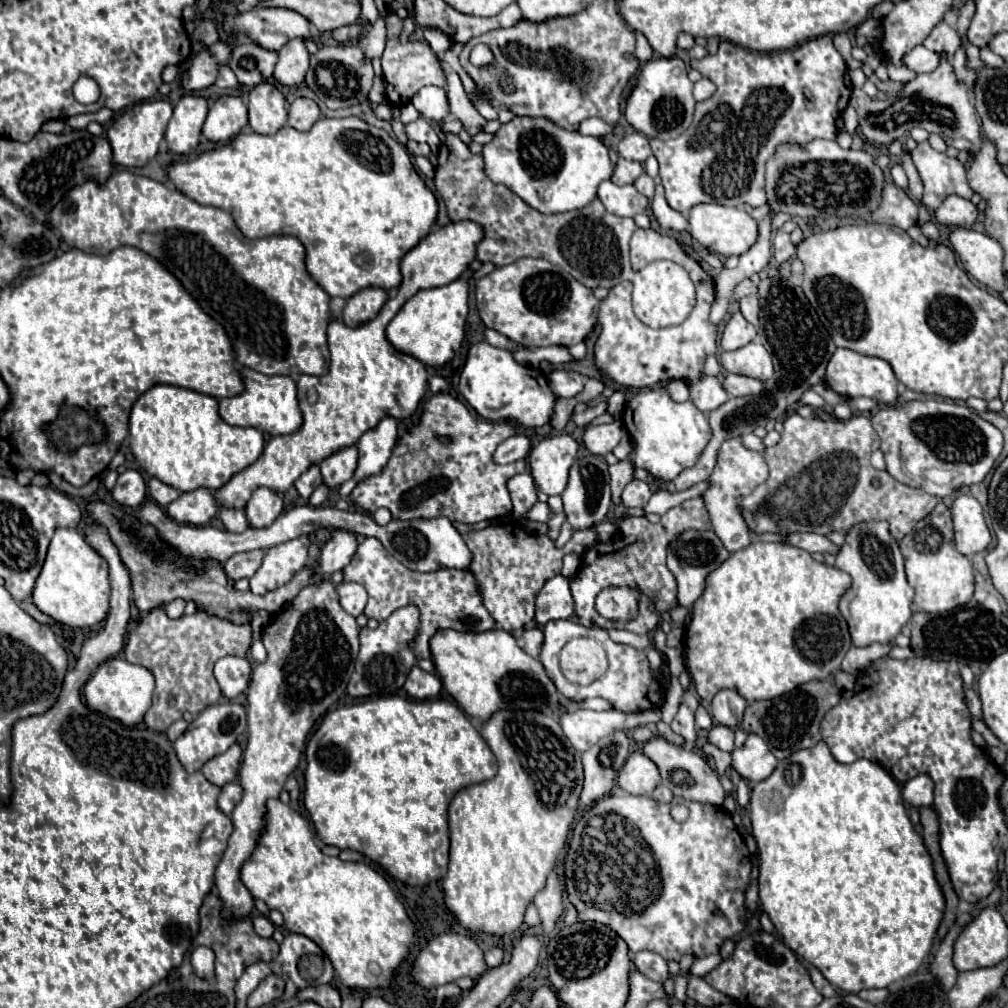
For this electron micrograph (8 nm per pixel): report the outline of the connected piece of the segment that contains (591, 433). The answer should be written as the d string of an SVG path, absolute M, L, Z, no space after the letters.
M612 421L606 425L588 427L584 431L584 445L594 455L606 455L610 453L620 439L626 435L626 427L622 421Z

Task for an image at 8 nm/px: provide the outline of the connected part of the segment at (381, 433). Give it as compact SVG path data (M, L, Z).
M384 417L374 429L366 431L356 445L358 447L358 467L353 477L338 488L338 493L342 497L348 497L362 479L380 475L384 465L390 459L396 439L398 439L398 425L392 417Z

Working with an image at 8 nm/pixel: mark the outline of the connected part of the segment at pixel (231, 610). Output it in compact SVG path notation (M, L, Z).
M90 501L86 505L86 511L90 519L102 527L106 527L112 543L118 547L120 559L130 571L132 591L134 591L134 603L142 613L150 613L152 609L170 603L174 599L194 601L198 611L206 611L208 615L228 619L234 625L246 625L250 623L250 617L264 609L268 613L282 609L284 605L290 605L292 599L298 595L302 587L308 585L308 575L312 575L310 569L300 571L300 575L294 575L290 583L284 587L268 593L268 595L252 595L252 591L236 591L232 583L224 583L222 575L218 575L212 581L212 563L218 563L216 559L188 559L180 551L168 545L160 537L154 525L140 521L136 517L136 511L118 503L104 503L104 501Z

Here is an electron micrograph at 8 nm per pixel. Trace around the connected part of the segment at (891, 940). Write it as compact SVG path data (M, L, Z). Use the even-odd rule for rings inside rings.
M820 741L812 749L796 751L788 759L778 761L778 767L768 779L752 787L750 819L752 819L752 835L758 843L758 857L760 857L760 877L758 877L760 907L764 913L768 913L776 931L782 935L782 941L794 953L798 953L804 961L814 965L834 987L846 993L858 993L862 989L882 989L918 971L918 967L924 963L924 957L928 957L932 951L936 931L944 915L944 895L934 875L932 857L924 847L922 837L914 831L914 825L906 815L900 785L880 763L858 759L850 765L842 765L832 757L824 741Z

